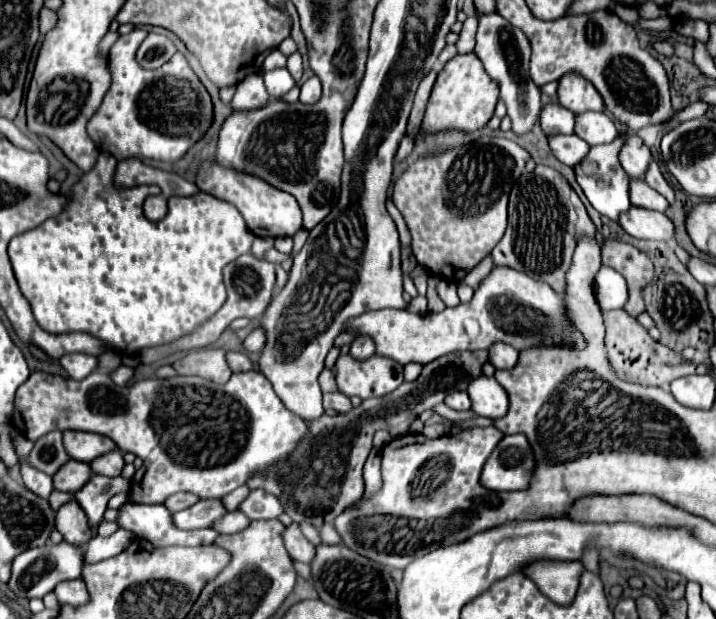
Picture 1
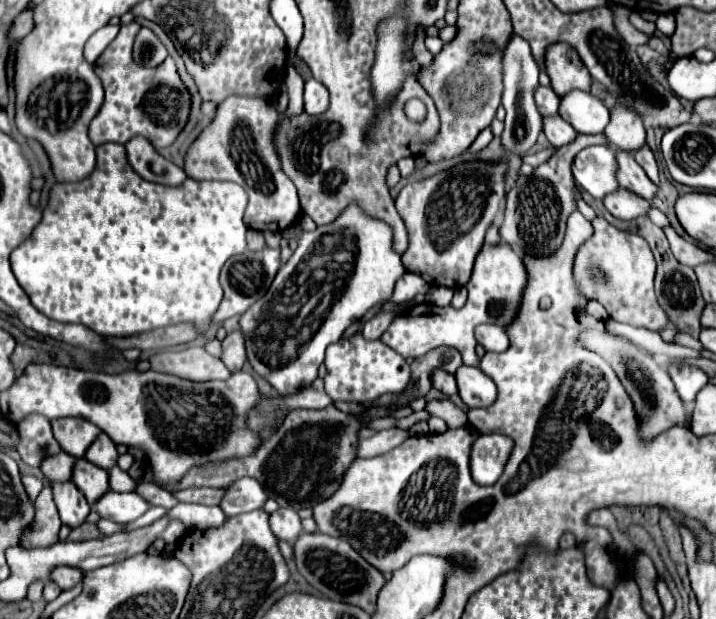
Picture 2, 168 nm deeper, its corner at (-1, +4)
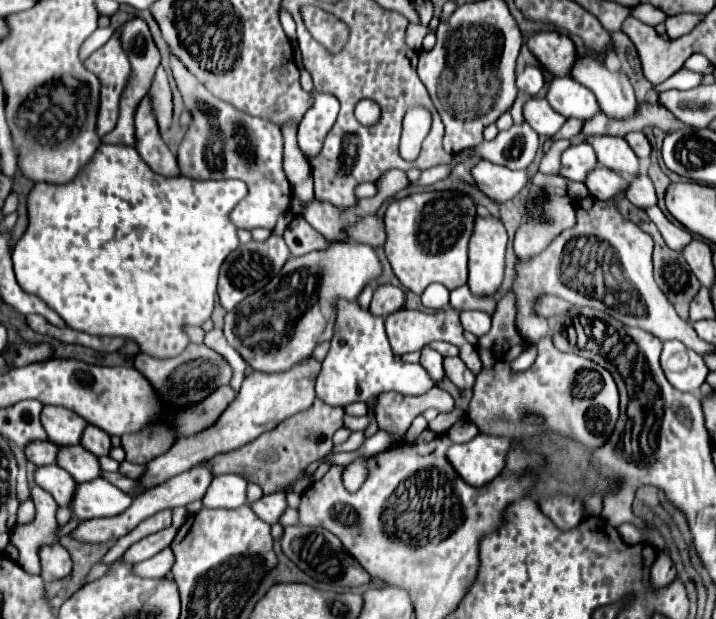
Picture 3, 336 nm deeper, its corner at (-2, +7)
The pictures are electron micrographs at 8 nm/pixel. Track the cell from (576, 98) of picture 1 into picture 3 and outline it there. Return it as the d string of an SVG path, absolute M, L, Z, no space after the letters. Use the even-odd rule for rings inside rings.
M539 32L533 38L529 38L529 50L553 76L571 76L577 52L573 40L567 34Z

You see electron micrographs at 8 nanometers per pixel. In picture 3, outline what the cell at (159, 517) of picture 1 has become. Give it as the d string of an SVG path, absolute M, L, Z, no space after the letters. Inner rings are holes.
M105 478L93 480L93 484L79 484L71 510L81 520L107 518L125 512L133 498L121 492L117 486L109 484Z

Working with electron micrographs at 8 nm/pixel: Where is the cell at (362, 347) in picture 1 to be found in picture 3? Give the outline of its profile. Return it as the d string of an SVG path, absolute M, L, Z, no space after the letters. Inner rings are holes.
M383 284L383 286L377 286L377 290L373 294L373 300L371 300L369 312L373 316L385 318L393 312L399 312L403 306L405 306L405 292L397 286Z

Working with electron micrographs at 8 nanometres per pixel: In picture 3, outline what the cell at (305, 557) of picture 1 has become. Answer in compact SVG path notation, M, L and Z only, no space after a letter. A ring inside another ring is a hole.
M277 492L273 496L263 496L261 500L251 504L253 512L267 524L277 524L283 512L287 510L287 498L283 492Z

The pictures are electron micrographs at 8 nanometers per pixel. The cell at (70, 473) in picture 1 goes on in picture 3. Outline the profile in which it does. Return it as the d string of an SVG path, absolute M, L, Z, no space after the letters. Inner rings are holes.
M33 442L29 444L29 448L25 448L25 456L29 462L33 462L35 466L51 466L57 464L57 454L59 454L59 446L53 442Z

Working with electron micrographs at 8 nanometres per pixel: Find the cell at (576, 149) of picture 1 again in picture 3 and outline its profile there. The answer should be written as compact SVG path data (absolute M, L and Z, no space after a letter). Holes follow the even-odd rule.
M543 96L531 98L523 108L523 116L531 124L533 130L537 130L539 134L543 134L547 138L551 138L555 132L559 132L561 126L565 124L565 116L555 112Z

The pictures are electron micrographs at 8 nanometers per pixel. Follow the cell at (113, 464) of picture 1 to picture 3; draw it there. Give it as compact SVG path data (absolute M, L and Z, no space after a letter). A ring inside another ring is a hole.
M89 424L81 436L81 446L95 456L107 456L111 450L111 438L101 428Z

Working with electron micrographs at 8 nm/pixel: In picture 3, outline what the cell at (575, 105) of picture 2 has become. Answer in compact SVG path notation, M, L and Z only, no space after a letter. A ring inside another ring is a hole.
M553 78L549 84L547 100L553 110L563 114L565 118L589 120L601 110L595 94L573 78Z

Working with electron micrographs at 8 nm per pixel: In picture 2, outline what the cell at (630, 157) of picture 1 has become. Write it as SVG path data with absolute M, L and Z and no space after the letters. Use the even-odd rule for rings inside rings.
M614 105L610 109L610 123L604 129L604 135L608 137L612 145L624 151L634 151L646 145L646 131L644 131L640 115L620 105Z

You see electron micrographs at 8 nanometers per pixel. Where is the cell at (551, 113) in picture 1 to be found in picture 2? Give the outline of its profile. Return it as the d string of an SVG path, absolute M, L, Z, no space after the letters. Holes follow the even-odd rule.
M536 87L536 105L540 115L556 115L558 113L558 105L560 105L560 97L552 91L552 87Z

